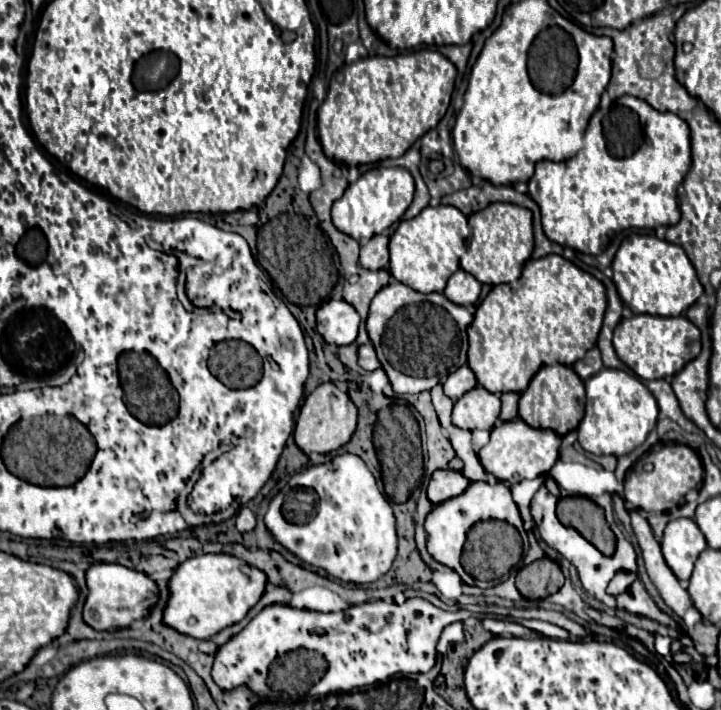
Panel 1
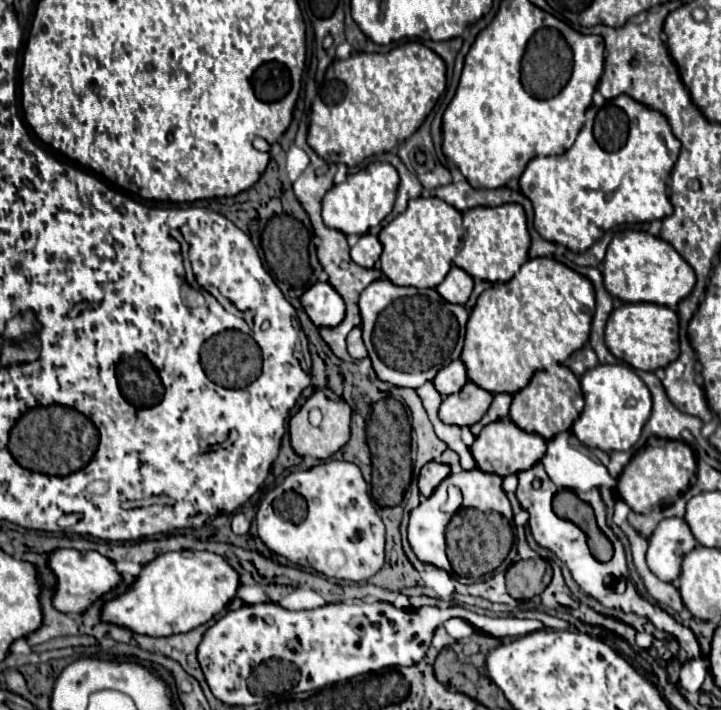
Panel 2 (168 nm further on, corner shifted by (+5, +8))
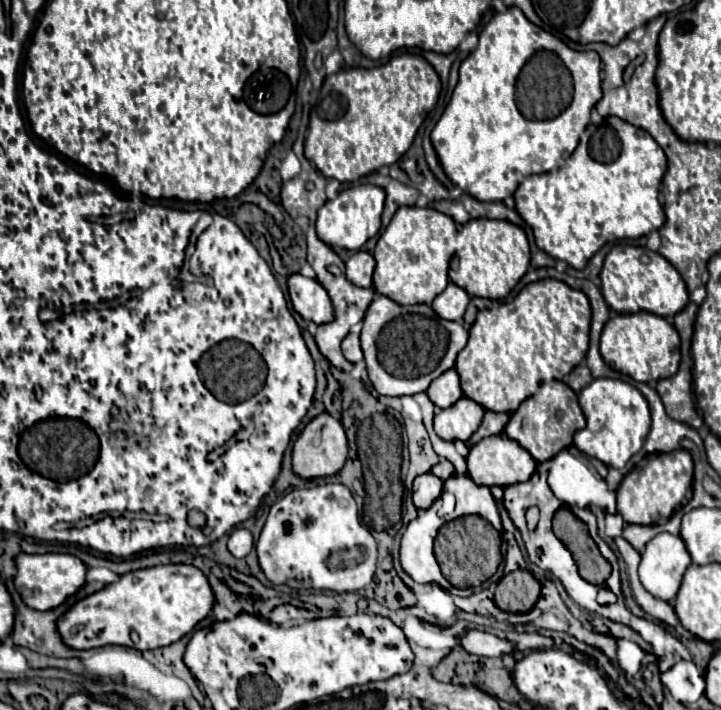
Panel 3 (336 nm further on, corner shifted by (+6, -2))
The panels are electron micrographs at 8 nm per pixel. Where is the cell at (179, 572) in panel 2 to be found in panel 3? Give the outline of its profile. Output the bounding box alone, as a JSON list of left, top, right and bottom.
[56,565,214,651]

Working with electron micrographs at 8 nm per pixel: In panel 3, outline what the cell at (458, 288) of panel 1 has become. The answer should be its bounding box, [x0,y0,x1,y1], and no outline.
[432,283,470,321]

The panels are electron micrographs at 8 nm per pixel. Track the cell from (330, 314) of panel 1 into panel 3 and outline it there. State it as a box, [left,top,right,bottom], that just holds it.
[288,273,334,325]

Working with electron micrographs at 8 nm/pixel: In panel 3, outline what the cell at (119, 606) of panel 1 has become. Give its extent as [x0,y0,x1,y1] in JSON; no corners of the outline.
[14,553,86,611]

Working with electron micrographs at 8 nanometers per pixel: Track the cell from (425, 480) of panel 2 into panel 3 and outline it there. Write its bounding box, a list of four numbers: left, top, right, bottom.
[412,473,442,509]

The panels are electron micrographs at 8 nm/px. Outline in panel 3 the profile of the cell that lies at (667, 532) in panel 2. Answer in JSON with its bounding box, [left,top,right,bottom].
[638,533,690,601]

